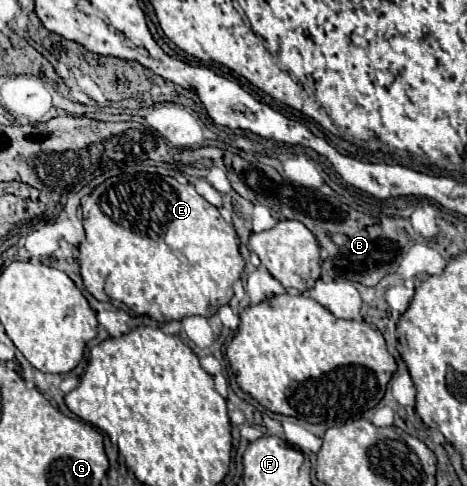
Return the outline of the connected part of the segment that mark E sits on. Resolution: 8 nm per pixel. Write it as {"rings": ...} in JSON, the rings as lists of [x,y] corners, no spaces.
{"rings":[[[120,174],[108,178],[82,198],[86,244],[80,244],[80,274],[86,292],[100,302],[124,304],[136,314],[146,314],[158,322],[182,320],[186,316],[210,318],[234,296],[234,282],[244,270],[244,258],[238,250],[240,238],[232,222],[224,220],[220,210],[206,202],[192,184],[180,184],[176,178],[160,174]]]}

